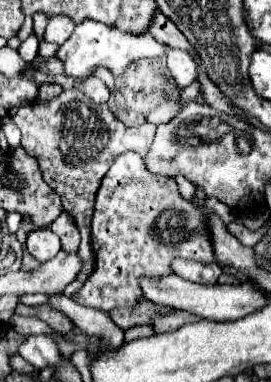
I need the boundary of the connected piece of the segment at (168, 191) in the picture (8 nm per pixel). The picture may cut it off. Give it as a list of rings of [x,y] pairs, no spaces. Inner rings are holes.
[[[137,153],[119,155],[119,159],[111,165],[109,173],[101,181],[101,187],[97,191],[97,201],[95,201],[91,245],[95,251],[95,269],[73,299],[79,305],[95,307],[103,311],[111,311],[117,307],[137,309],[141,299],[145,299],[139,287],[139,279],[143,279],[145,275],[165,277],[173,273],[171,261],[175,257],[181,257],[187,261],[199,261],[205,265],[213,261],[213,247],[211,247],[209,231],[205,227],[201,211],[179,195],[179,187],[175,179],[149,173],[143,163],[143,157],[139,157]]]

